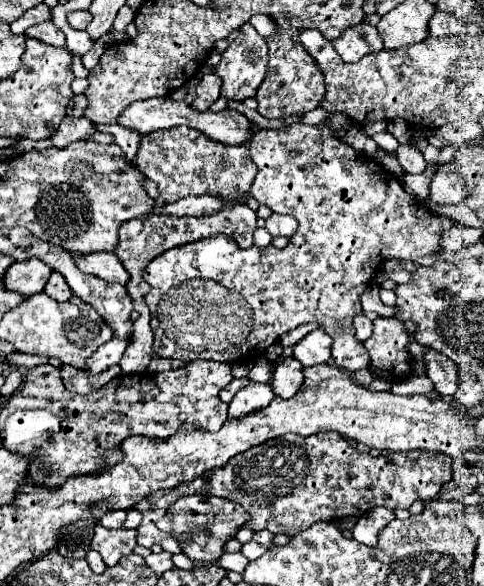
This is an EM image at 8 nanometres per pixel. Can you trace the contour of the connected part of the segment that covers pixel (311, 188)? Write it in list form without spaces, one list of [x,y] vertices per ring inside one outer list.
[[[293,123],[293,127],[277,131],[257,131],[249,141],[249,151],[257,165],[249,193],[273,212],[293,215],[299,229],[283,249],[241,249],[231,239],[225,239],[225,235],[217,235],[169,249],[155,257],[143,271],[143,279],[151,285],[145,303],[151,311],[151,329],[155,335],[153,351],[163,359],[255,361],[291,329],[305,323],[319,323],[333,339],[333,361],[337,367],[351,373],[369,367],[369,353],[363,343],[355,339],[351,323],[353,315],[361,311],[359,295],[385,259],[419,259],[437,253],[441,231],[455,221],[431,213],[421,201],[405,193],[397,175],[391,175],[369,157],[363,159],[357,151],[341,143],[331,129]]]

